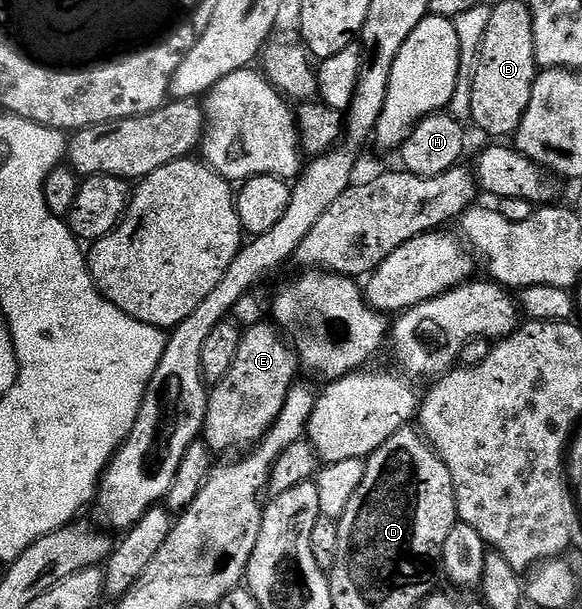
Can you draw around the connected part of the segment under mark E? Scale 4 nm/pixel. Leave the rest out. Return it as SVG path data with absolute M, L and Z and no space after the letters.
M275 325L250 326L241 333L238 356L234 356L230 372L211 387L208 396L202 438L213 455L228 454L231 450L247 452L259 446L286 404L288 393L297 381L296 370L296 351Z

